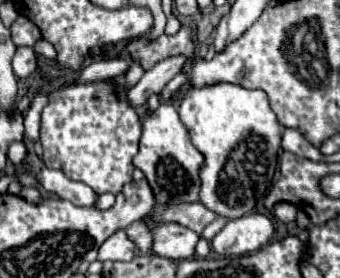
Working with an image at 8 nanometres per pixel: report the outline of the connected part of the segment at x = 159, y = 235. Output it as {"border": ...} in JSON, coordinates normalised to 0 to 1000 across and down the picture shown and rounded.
{"border":[[[521,802],[456,809],[450,853],[456,853],[450,874],[456,917],[491,924],[503,939],[538,939],[574,924],[574,881],[585,867],[585,845],[550,817],[532,817]]]}

